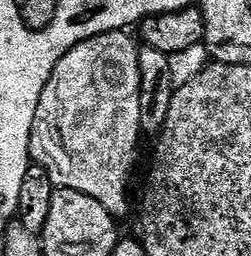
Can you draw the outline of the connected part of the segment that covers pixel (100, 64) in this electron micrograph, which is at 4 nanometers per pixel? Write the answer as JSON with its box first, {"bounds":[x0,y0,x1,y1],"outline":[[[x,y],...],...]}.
{"bounds":[29,31,143,217],"outline":[[[112,31],[106,35],[96,35],[87,41],[83,41],[79,45],[75,45],[75,49],[71,49],[62,57],[55,69],[51,73],[51,77],[47,81],[47,85],[43,89],[43,93],[39,97],[39,105],[35,109],[35,117],[33,118],[33,128],[31,129],[31,137],[29,138],[29,158],[38,167],[42,167],[48,174],[49,179],[53,183],[54,188],[75,189],[79,193],[87,193],[87,197],[95,197],[95,201],[99,201],[103,205],[103,209],[107,209],[110,215],[120,217],[129,211],[129,178],[133,175],[133,162],[137,159],[137,142],[143,139],[141,129],[141,70],[139,69],[139,47],[135,42],[133,44],[132,34],[125,31]]]}

